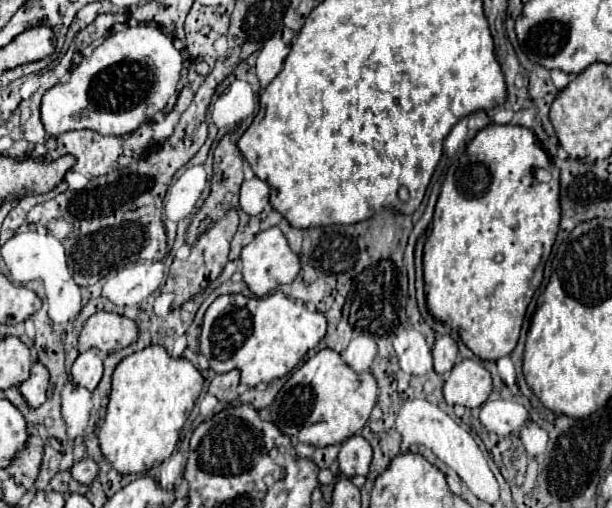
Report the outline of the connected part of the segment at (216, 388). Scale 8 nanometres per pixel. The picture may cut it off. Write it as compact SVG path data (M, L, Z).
M228 371L222 375L216 375L208 387L212 395L216 395L224 403L234 403L238 399L238 383L240 383L240 371Z

